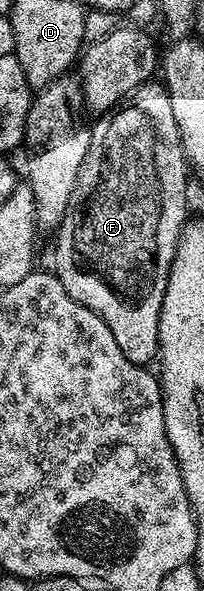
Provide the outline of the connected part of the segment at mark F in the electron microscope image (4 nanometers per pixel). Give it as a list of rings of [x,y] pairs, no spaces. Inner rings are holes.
[[[151,80],[145,82],[143,86],[138,86],[113,110],[101,115],[97,121],[98,123],[93,123],[90,132],[90,147],[84,156],[84,164],[80,164],[80,172],[76,176],[76,188],[72,188],[72,196],[68,200],[66,214],[56,231],[58,243],[54,246],[52,270],[58,275],[60,284],[64,284],[64,292],[68,292],[68,296],[72,296],[72,300],[84,304],[89,310],[96,312],[96,316],[100,316],[100,320],[104,320],[104,324],[108,324],[113,338],[116,339],[116,344],[120,344],[120,352],[124,352],[124,356],[128,356],[128,360],[132,360],[132,364],[146,368],[151,365],[150,361],[155,361],[158,358],[160,308],[164,304],[164,292],[168,288],[168,276],[178,251],[178,241],[182,239],[182,228],[188,221],[188,209],[185,202],[188,163],[180,140],[180,132],[176,128],[176,116],[172,116],[172,100],[161,81]]]

